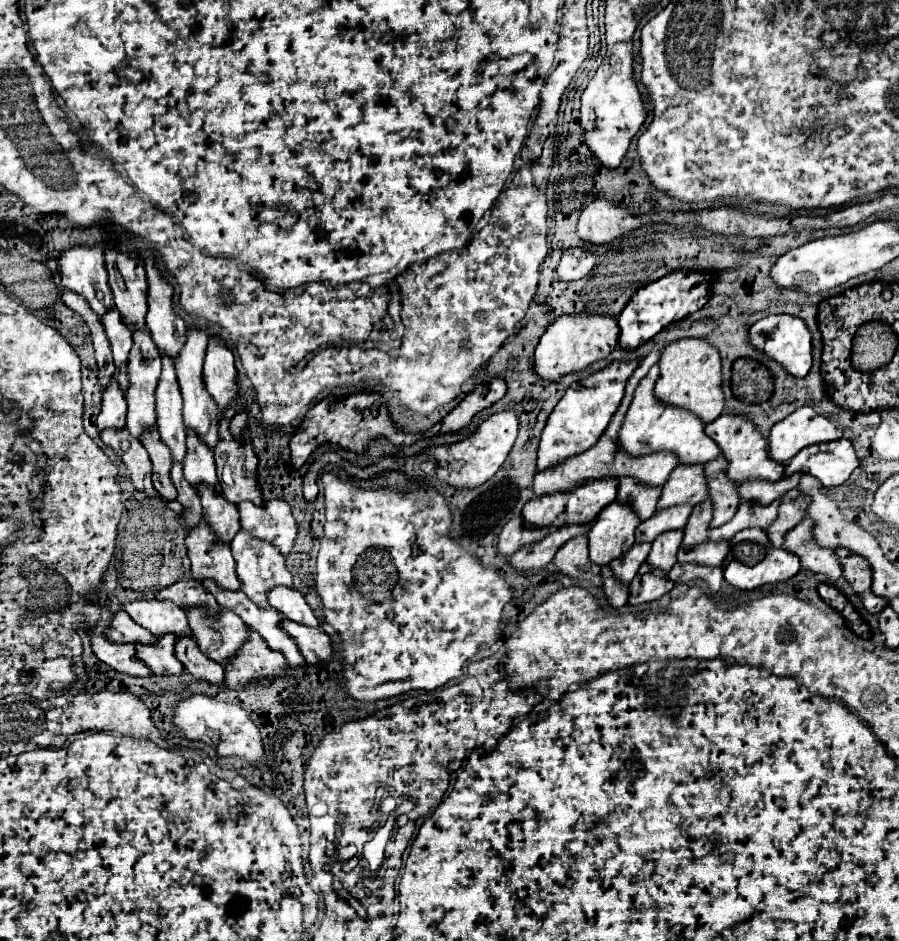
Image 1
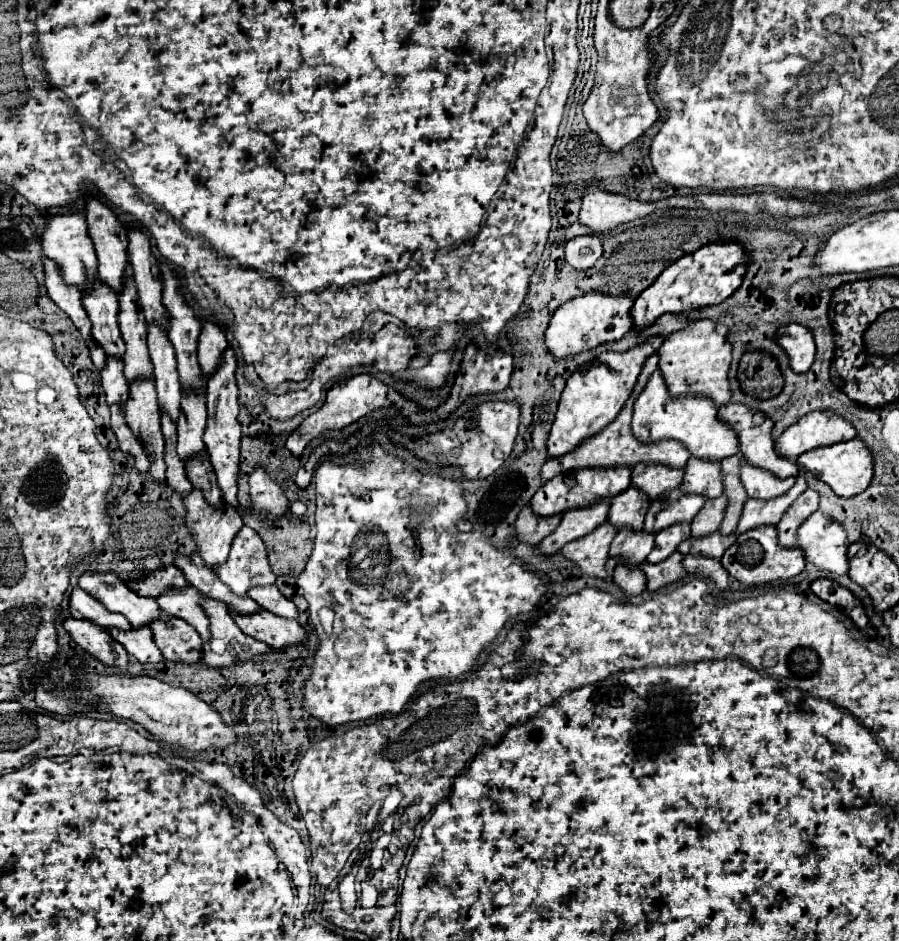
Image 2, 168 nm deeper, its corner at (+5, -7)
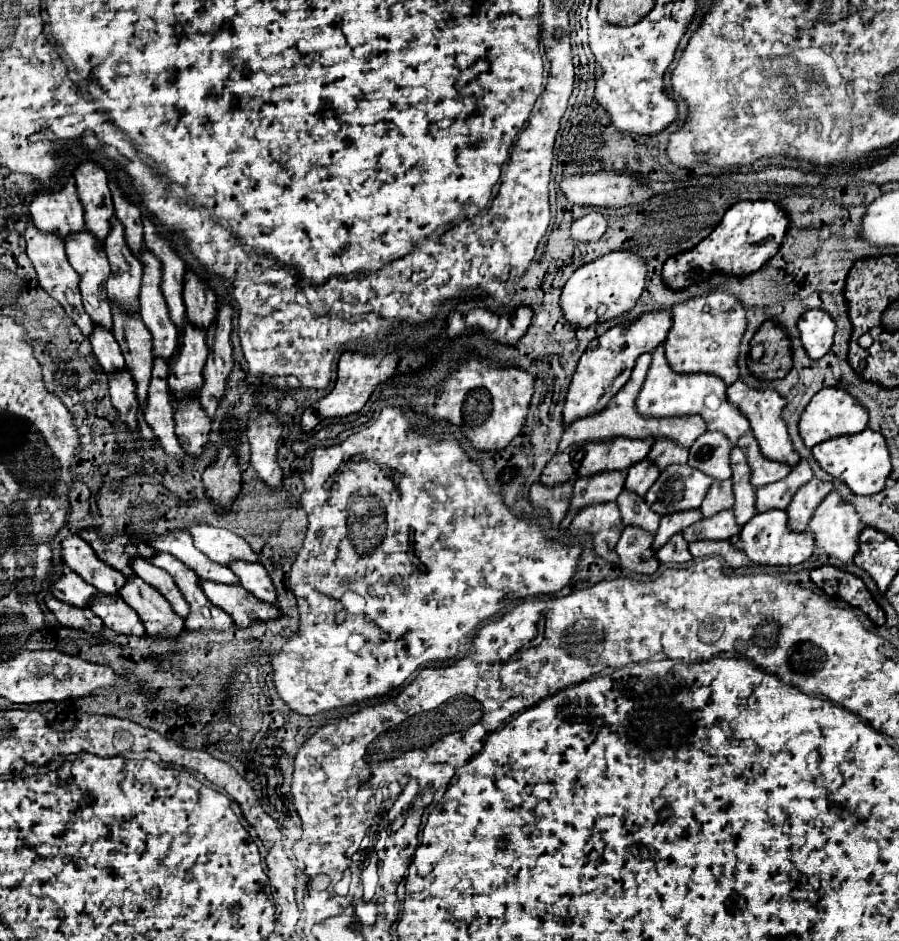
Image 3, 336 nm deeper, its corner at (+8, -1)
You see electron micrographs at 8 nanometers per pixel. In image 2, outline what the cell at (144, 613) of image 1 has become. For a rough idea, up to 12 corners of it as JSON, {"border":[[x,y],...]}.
{"border":[[116,573],[80,575],[78,585],[132,627],[160,615],[156,599],[136,595]]}

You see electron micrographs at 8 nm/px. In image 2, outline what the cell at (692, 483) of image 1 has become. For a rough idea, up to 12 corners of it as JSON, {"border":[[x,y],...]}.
{"border":[[720,461],[686,463],[684,493],[716,499],[724,493]]}

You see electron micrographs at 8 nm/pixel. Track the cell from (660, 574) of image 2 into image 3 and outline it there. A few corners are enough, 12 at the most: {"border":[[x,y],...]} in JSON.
{"border":[[673,535],[659,551],[657,561],[685,563],[691,561],[687,541]]}

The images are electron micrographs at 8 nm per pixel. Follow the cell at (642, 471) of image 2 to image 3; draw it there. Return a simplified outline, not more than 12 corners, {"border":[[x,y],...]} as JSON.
{"border":[[655,441],[647,459],[659,469],[685,465],[687,449]]}

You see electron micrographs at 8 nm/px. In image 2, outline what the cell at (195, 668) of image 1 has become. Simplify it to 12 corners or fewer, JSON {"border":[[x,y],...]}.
{"border":[[162,611],[148,627],[164,659],[200,661],[192,625]]}

